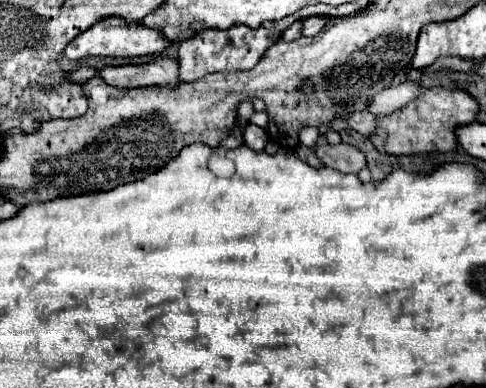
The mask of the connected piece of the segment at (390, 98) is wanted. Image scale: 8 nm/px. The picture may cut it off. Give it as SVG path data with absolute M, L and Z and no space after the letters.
M402 83L398 87L386 87L370 99L366 109L374 115L390 115L396 109L404 107L408 101L420 97L422 93L424 93L424 89L416 83Z

